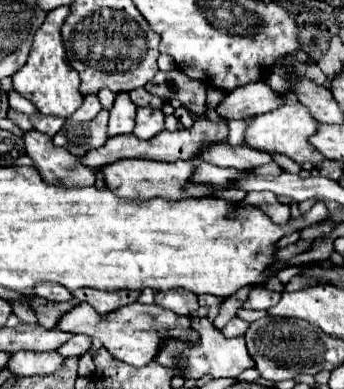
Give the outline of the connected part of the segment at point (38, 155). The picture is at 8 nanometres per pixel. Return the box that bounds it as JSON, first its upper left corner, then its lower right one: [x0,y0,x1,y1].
[24,130,96,188]

